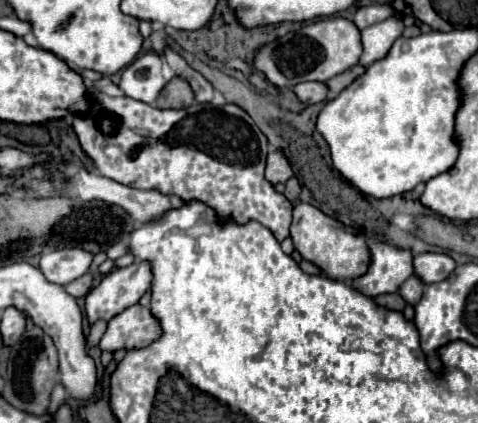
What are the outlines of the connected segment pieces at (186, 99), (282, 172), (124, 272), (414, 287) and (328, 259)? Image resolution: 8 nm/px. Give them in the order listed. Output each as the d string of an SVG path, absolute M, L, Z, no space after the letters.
M173 77L157 97L155 105L159 109L183 109L193 103L193 91L189 83L181 77Z
M273 151L267 155L267 167L265 167L265 179L269 183L285 183L293 175L287 159L281 151Z
M135 261L129 267L115 269L91 289L85 297L85 315L89 325L99 319L113 319L125 307L137 305L151 285L151 267L145 261Z
M411 275L411 277L399 287L399 295L401 295L409 305L415 305L415 303L421 299L421 295L423 295L423 285L421 285L421 281L419 281L415 275Z
M295 203L291 239L293 239L295 249L301 253L301 257L315 263L331 279L349 281L367 271L369 249L367 249L365 237L357 233L355 229L349 229L343 223L335 221L333 217L327 217L323 211L319 211L317 207L309 203Z

